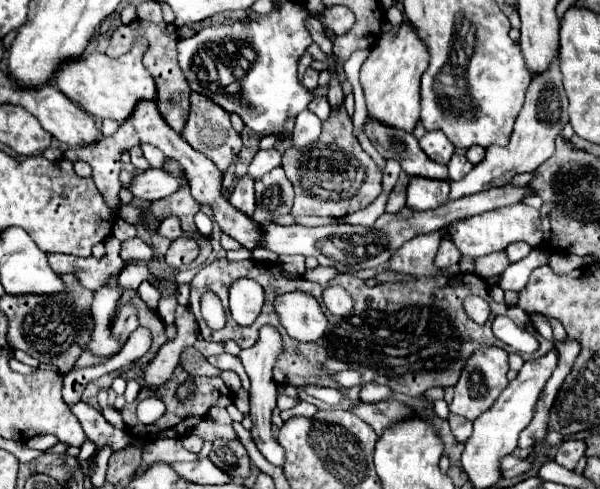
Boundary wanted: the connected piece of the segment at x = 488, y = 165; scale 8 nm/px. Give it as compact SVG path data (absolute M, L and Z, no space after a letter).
M560 54L554 56L554 64L548 68L548 72L542 72L542 76L532 76L532 82L526 92L524 108L520 110L520 114L516 118L514 132L508 140L506 148L502 148L502 146L486 148L484 160L480 164L476 164L468 176L450 184L452 200L466 196L466 194L482 192L482 190L488 190L494 186L502 186L518 172L536 170L542 162L546 162L554 154L554 138L562 132L564 124L568 122L568 98L562 88L562 72L558 70L558 64L560 64Z

